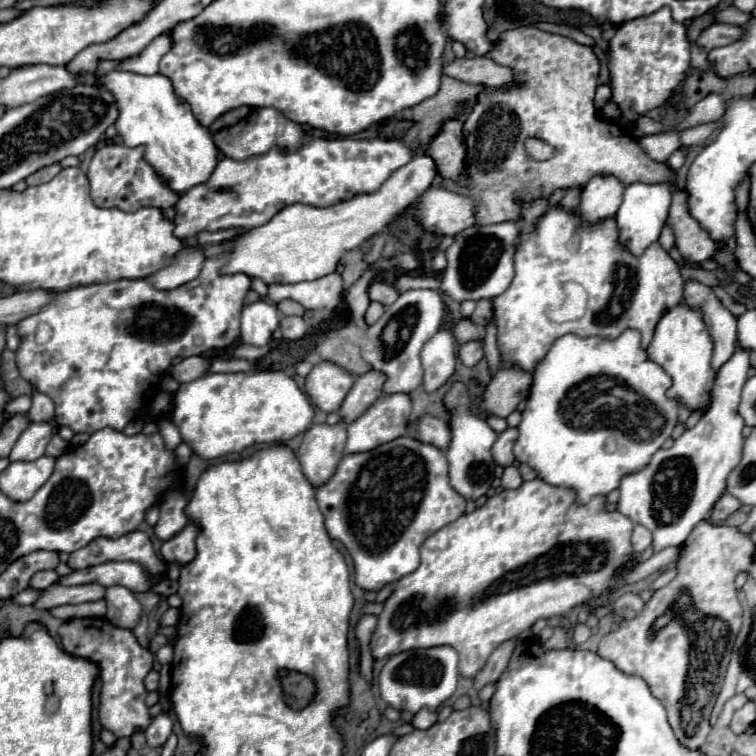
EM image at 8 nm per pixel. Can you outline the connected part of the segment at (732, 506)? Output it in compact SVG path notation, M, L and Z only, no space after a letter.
M724 493L716 501L716 505L714 505L712 513L710 513L710 523L724 523L738 509L740 509L740 501L736 497L730 497L728 493Z

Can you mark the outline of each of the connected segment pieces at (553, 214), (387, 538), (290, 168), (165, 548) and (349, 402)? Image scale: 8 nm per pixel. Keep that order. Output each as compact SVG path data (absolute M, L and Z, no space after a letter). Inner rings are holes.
M546 199L526 203L522 207L522 229L518 249L514 255L516 275L510 287L492 299L494 321L498 325L498 347L502 363L512 367L518 365L524 371L532 371L538 361L548 353L550 345L568 333L578 337L608 337L614 339L626 329L636 329L642 335L642 349L646 349L654 335L658 317L682 301L684 283L680 267L658 243L650 245L640 257L634 257L626 247L618 243L618 231L614 219L606 219L600 225L586 225L576 213L566 213L560 207L548 207ZM582 293L582 299L574 295Z
M402 435L366 453L346 455L338 463L334 475L316 489L316 501L326 519L328 535L346 545L354 561L354 581L364 591L380 591L384 585L396 583L418 569L418 547L422 541L444 525L456 521L466 507L466 499L448 483L446 453L414 439L412 435Z
M306 135L298 151L284 153L272 147L264 155L236 161L224 157L206 183L192 187L180 197L176 209L174 235L190 239L198 231L238 229L248 231L268 223L276 213L292 203L314 207L336 205L358 193L372 193L394 173L394 169L412 161L412 147L402 139L350 139L350 137L314 137Z
M190 521L180 533L176 533L172 539L164 541L160 547L162 557L168 563L190 563L196 557L196 537L200 533L200 527Z
M370 369L368 373L360 375L338 411L342 421L350 423L358 419L380 397L384 381L386 381L386 375L378 369Z

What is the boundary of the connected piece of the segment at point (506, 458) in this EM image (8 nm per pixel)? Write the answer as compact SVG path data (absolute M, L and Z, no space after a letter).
M506 429L504 433L498 435L496 443L492 445L492 457L498 465L502 467L510 467L514 465L514 453L512 453L512 447L514 447L514 441L518 437L518 431L516 429Z

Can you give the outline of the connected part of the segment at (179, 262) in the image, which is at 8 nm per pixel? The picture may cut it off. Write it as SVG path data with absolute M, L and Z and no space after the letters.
M188 247L188 249L180 251L180 255L174 259L172 265L150 275L148 281L156 289L164 289L164 291L176 289L198 277L198 273L202 269L202 261L204 261L204 251L200 247Z

